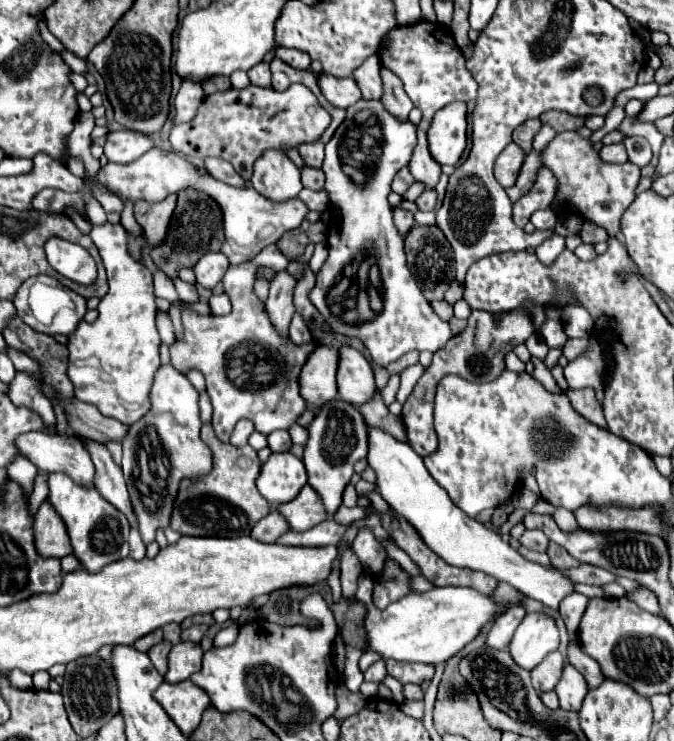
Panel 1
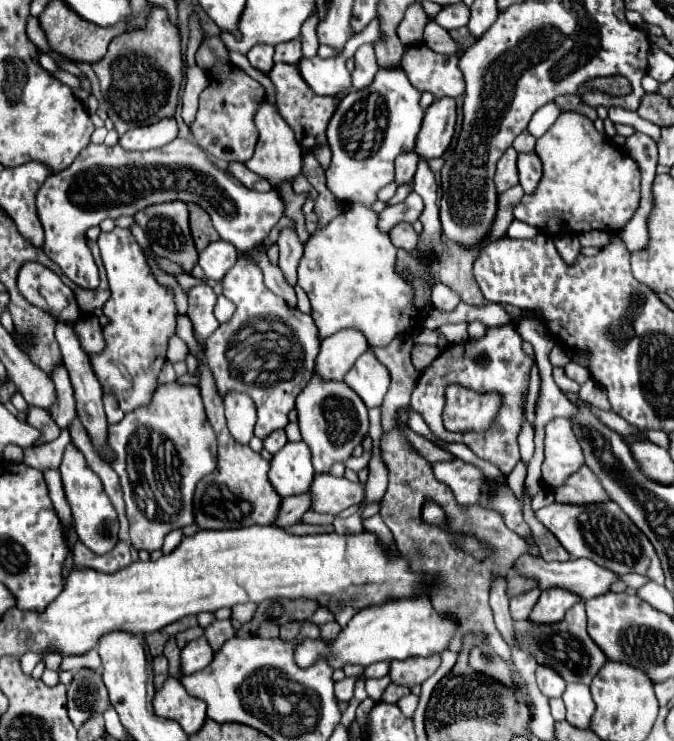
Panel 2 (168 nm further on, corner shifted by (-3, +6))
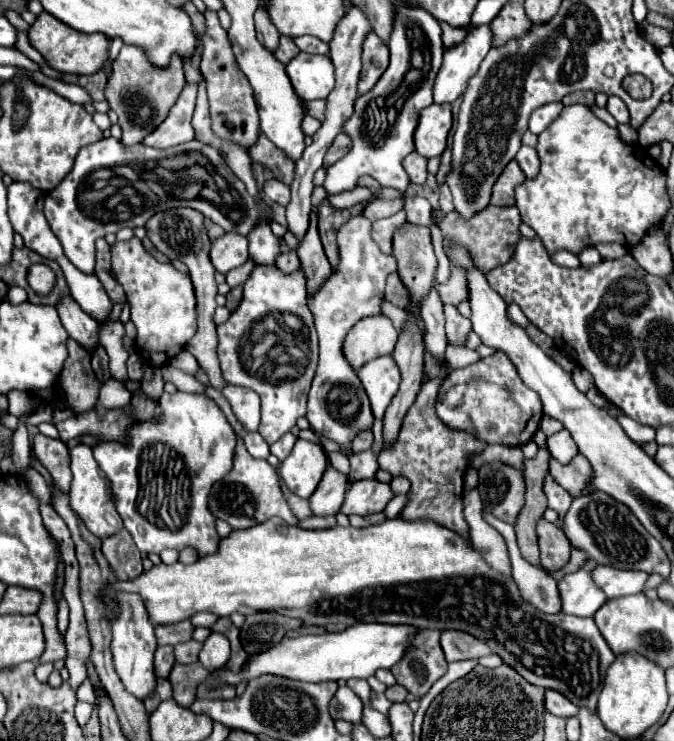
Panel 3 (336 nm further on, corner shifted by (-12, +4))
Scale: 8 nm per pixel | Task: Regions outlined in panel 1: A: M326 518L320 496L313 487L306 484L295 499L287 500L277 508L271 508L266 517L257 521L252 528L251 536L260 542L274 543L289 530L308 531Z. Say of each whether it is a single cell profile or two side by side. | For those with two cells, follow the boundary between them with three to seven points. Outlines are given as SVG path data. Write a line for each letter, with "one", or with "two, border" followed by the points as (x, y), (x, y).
A: two, border (275, 508), (274, 510), (287, 523), (289, 529)

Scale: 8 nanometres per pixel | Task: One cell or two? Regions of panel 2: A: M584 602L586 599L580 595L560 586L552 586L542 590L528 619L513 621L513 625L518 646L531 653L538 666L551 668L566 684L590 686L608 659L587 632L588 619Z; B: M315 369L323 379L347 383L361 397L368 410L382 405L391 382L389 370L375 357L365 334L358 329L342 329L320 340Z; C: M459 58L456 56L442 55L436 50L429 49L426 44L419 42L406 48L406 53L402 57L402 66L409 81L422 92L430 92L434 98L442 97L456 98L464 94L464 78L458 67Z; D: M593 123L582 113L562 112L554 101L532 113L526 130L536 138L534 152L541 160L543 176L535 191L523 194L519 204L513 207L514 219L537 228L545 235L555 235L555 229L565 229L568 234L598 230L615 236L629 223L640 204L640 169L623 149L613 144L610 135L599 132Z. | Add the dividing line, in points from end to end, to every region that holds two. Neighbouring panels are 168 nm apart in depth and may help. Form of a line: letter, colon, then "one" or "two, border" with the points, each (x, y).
A: two, border (582, 603), (573, 604), (560, 620), (551, 623), (534, 622), (528, 617)
B: two, border (370, 348), (344, 374), (344, 380)
C: one
D: two, border (562, 112), (543, 134), (536, 138)

